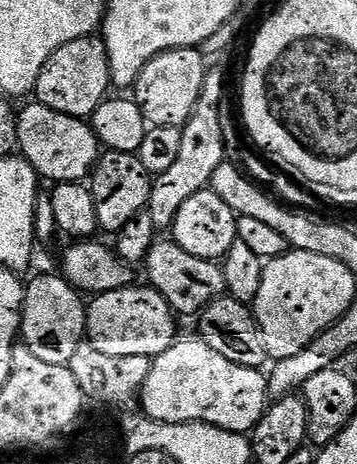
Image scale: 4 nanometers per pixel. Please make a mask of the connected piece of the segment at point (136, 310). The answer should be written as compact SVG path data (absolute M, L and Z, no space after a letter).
M131 283L125 289L99 293L86 311L86 337L104 355L140 355L156 358L174 344L176 314L159 293L145 284Z

